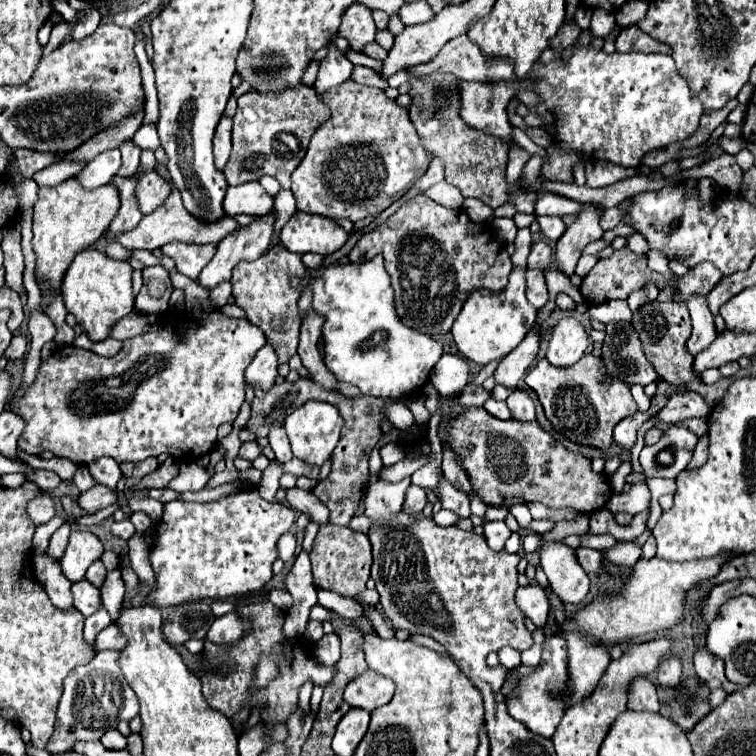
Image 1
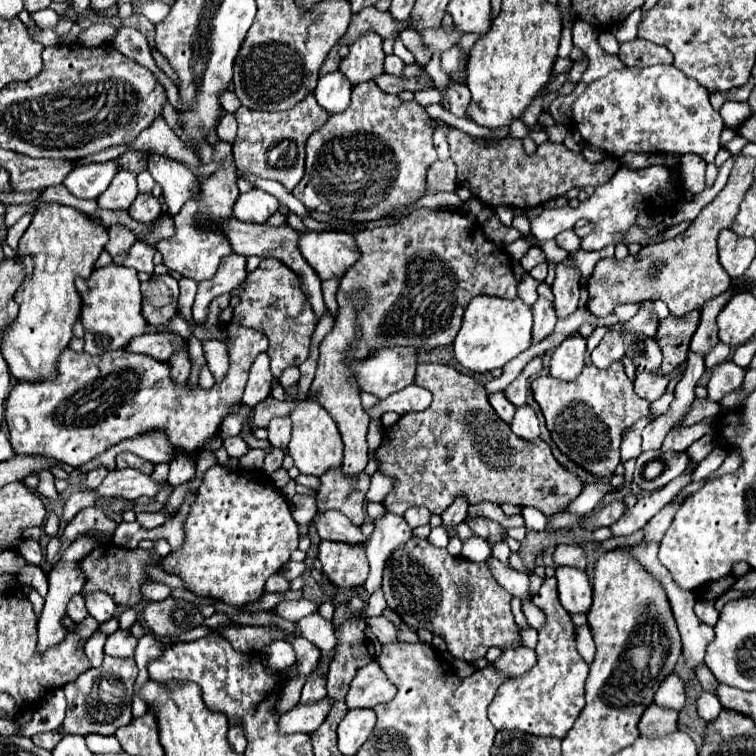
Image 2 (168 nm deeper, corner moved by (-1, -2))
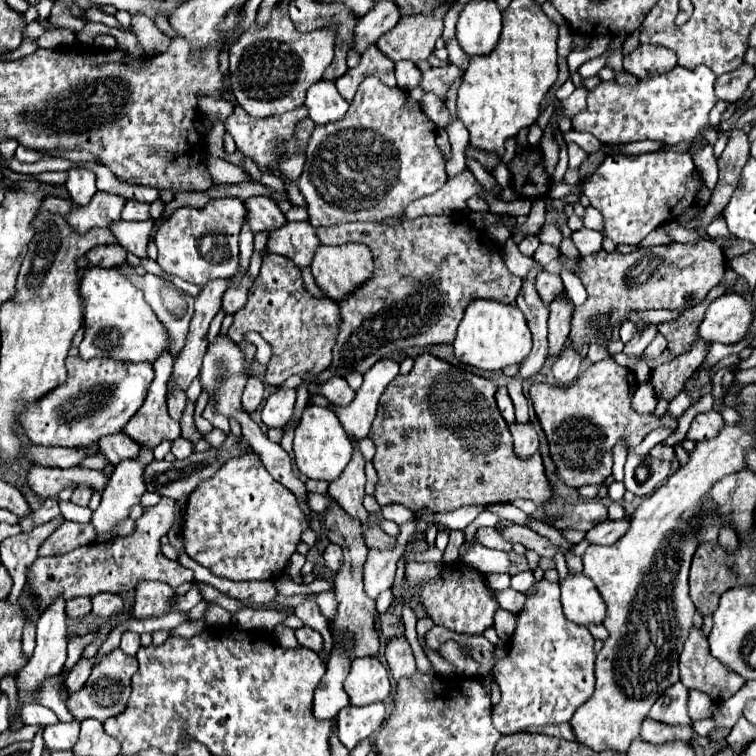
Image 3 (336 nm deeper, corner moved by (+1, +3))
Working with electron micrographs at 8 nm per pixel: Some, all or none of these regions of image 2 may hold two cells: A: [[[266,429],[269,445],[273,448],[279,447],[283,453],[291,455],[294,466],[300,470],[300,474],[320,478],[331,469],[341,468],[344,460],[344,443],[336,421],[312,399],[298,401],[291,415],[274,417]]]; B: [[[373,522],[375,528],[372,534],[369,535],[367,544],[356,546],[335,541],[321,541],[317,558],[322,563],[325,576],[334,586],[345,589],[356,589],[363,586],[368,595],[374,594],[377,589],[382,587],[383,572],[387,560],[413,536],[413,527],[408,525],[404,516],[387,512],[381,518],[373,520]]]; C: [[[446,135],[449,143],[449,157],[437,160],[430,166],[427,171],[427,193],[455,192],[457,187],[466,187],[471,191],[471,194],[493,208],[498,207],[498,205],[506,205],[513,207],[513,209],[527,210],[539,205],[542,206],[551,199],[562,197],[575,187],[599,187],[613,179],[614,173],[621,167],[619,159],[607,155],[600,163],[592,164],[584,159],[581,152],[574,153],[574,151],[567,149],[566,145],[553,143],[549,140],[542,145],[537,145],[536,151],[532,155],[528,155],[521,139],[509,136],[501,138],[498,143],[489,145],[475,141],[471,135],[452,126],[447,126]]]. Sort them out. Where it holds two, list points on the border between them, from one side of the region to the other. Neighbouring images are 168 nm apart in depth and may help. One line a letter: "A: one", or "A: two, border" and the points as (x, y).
A: two, border (289, 416), (291, 428), (290, 438), (287, 442), (288, 453)
B: two, border (365, 544), (368, 574), (363, 585)
C: two, border (450, 156), (456, 168), (456, 184), (458, 186)

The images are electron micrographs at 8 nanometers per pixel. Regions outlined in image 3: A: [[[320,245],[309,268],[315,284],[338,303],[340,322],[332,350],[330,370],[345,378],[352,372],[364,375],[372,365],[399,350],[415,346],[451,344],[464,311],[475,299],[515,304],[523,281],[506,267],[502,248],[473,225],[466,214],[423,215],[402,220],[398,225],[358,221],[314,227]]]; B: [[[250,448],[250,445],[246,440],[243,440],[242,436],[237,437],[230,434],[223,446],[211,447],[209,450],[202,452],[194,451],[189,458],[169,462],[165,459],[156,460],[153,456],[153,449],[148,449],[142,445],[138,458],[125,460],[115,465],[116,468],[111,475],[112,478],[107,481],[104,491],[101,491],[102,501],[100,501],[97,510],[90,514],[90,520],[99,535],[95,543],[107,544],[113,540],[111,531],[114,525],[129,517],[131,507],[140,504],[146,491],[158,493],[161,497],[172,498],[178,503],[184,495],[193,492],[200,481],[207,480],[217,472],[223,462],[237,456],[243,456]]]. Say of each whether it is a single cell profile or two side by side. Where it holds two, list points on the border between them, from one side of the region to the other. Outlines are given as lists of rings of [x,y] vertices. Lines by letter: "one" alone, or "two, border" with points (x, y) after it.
A: two, border (320, 243), (341, 244), (358, 241), (366, 245), (371, 252), (371, 274), (338, 303)
B: two, border (155, 459), (142, 473), (143, 484), (147, 490)

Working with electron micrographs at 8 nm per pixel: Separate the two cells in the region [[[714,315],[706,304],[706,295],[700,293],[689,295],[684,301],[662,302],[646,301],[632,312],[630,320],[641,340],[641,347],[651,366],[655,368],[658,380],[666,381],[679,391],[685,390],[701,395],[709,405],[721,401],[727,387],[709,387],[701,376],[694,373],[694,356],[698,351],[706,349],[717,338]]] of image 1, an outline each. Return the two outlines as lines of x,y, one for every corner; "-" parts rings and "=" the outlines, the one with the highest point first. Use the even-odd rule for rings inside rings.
692,294
683,302
688,307
692,319
692,336
687,341
687,349
696,356
698,351
706,349
717,338
714,315
706,304
706,295
=
647,300
638,310
632,312
630,323
637,330
642,350
644,350
645,357
648,357
651,366
655,368
658,380
666,381
671,387
675,387
679,391
697,393
709,405
714,406
721,401
727,392
727,387
709,387
709,384
705,385
706,383
702,381
701,376
694,373
694,356
687,349
687,341
692,336
692,319
689,309
683,301

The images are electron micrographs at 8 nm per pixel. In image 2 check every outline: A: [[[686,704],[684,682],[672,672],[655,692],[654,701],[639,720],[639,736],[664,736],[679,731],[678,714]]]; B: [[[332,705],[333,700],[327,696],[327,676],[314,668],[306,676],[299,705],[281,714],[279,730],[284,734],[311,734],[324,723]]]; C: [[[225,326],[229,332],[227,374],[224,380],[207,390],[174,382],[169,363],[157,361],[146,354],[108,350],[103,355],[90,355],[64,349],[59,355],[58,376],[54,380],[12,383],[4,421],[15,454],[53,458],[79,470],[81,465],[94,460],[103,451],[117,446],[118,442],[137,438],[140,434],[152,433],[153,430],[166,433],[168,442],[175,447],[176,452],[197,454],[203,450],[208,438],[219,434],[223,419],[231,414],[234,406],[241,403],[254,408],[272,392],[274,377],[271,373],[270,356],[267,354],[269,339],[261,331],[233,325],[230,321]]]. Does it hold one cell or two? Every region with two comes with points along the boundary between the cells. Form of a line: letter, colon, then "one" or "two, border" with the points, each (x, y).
A: two, border (653, 703), (655, 702), (659, 706), (678, 712)
B: two, border (327, 696), (313, 700), (299, 704)
C: two, border (266, 352), (262, 352), (251, 364), (241, 395), (241, 402)

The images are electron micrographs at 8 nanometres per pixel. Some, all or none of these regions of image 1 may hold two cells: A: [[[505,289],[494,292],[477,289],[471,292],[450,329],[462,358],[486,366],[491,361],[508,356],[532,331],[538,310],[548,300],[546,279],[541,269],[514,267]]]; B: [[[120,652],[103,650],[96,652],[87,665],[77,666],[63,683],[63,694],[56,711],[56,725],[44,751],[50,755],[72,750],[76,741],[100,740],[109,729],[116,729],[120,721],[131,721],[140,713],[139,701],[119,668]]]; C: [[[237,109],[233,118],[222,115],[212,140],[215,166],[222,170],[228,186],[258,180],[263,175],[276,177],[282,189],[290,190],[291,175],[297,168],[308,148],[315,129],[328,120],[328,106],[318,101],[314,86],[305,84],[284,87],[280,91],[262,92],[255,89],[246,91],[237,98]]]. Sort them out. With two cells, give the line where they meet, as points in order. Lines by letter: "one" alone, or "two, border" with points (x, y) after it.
A: two, border (527, 268), (525, 273), (525, 298), (537, 310)
B: one
C: two, border (233, 118), (231, 125), (231, 150), (224, 167), (221, 169)

